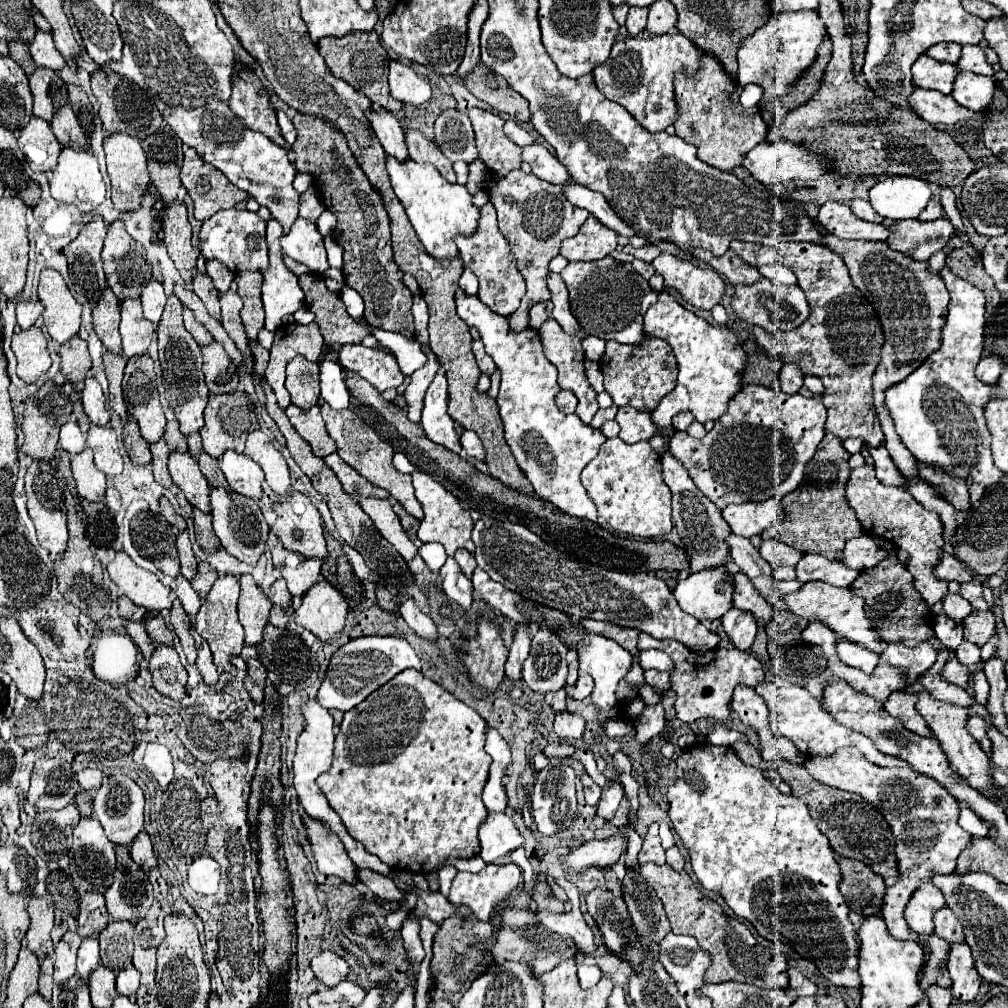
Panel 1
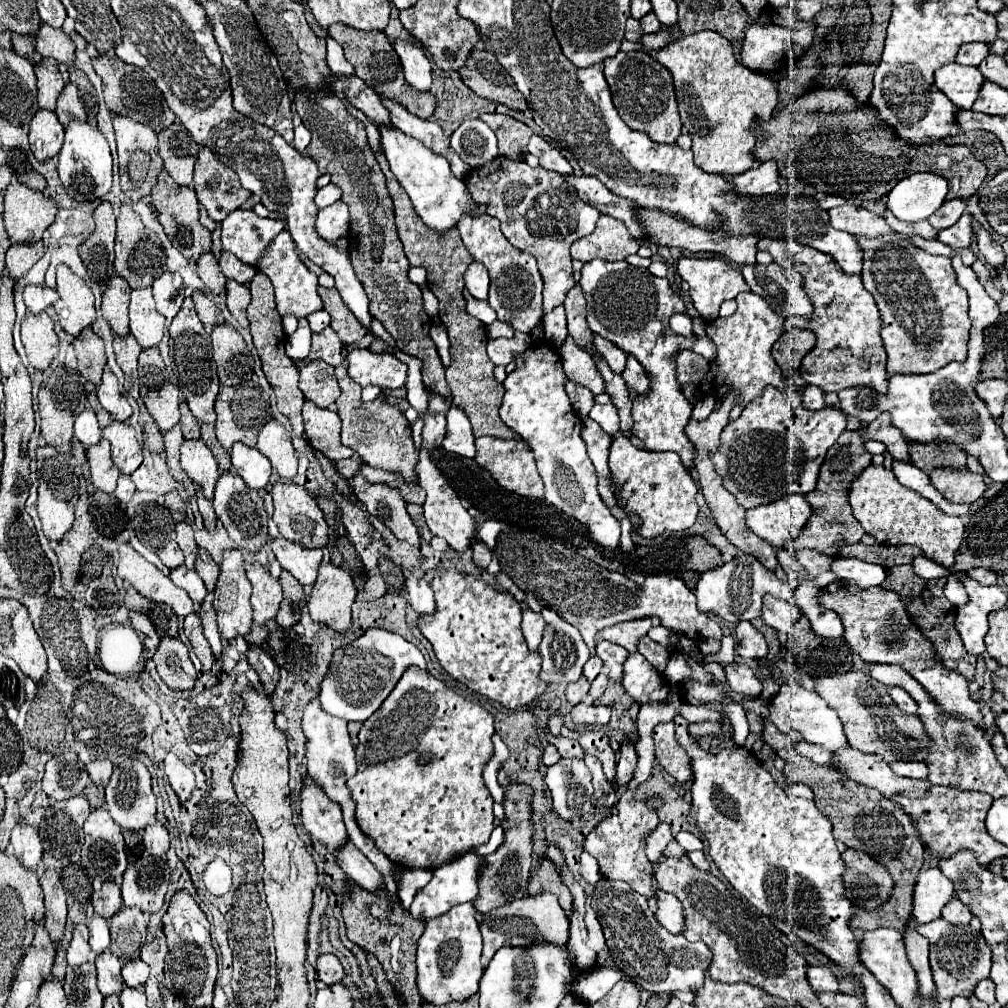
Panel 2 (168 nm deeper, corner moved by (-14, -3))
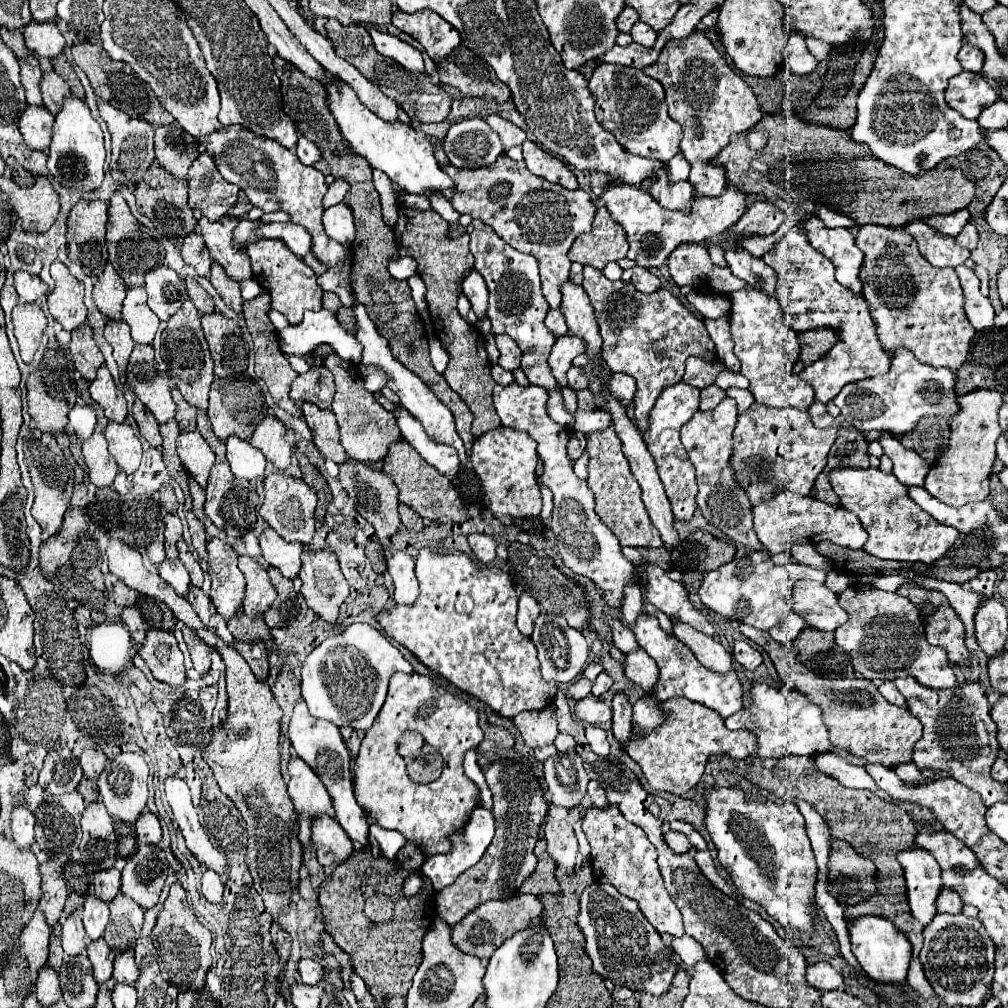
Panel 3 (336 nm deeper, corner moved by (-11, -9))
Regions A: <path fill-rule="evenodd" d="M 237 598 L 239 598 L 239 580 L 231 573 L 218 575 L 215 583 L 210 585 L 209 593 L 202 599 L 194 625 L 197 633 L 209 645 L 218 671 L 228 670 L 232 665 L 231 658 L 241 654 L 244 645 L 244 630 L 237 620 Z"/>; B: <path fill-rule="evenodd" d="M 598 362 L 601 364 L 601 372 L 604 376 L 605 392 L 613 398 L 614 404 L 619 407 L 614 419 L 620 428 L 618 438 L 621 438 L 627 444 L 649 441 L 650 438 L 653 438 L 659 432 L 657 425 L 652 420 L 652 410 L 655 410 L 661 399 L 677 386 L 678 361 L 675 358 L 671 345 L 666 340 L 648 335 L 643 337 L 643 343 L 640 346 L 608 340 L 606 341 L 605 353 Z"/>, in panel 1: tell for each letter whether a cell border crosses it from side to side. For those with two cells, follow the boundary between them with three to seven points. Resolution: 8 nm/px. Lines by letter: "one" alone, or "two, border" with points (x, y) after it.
A: one
B: two, border (619, 407), (621, 405), (633, 405), (638, 409), (651, 411)

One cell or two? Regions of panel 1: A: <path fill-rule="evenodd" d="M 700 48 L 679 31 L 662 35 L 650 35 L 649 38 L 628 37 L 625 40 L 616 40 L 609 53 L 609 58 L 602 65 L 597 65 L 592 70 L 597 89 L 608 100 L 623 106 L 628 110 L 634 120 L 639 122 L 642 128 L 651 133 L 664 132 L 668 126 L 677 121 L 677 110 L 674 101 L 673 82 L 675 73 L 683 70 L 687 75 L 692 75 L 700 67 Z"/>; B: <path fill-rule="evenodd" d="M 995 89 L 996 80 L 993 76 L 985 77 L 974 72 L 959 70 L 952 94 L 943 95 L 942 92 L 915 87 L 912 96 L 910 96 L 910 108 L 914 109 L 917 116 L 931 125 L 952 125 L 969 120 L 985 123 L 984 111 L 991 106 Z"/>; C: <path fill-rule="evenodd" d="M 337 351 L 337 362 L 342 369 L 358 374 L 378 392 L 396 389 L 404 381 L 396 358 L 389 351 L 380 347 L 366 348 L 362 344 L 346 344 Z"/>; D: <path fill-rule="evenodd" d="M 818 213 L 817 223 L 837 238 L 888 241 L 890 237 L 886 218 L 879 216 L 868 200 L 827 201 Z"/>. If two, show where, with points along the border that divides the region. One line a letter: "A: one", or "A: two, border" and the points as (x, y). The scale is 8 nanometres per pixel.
A: one
B: two, border (949, 95), (960, 105), (983, 113)
C: one
D: two, border (846, 202), (848, 207), (858, 217), (874, 223), (887, 224)

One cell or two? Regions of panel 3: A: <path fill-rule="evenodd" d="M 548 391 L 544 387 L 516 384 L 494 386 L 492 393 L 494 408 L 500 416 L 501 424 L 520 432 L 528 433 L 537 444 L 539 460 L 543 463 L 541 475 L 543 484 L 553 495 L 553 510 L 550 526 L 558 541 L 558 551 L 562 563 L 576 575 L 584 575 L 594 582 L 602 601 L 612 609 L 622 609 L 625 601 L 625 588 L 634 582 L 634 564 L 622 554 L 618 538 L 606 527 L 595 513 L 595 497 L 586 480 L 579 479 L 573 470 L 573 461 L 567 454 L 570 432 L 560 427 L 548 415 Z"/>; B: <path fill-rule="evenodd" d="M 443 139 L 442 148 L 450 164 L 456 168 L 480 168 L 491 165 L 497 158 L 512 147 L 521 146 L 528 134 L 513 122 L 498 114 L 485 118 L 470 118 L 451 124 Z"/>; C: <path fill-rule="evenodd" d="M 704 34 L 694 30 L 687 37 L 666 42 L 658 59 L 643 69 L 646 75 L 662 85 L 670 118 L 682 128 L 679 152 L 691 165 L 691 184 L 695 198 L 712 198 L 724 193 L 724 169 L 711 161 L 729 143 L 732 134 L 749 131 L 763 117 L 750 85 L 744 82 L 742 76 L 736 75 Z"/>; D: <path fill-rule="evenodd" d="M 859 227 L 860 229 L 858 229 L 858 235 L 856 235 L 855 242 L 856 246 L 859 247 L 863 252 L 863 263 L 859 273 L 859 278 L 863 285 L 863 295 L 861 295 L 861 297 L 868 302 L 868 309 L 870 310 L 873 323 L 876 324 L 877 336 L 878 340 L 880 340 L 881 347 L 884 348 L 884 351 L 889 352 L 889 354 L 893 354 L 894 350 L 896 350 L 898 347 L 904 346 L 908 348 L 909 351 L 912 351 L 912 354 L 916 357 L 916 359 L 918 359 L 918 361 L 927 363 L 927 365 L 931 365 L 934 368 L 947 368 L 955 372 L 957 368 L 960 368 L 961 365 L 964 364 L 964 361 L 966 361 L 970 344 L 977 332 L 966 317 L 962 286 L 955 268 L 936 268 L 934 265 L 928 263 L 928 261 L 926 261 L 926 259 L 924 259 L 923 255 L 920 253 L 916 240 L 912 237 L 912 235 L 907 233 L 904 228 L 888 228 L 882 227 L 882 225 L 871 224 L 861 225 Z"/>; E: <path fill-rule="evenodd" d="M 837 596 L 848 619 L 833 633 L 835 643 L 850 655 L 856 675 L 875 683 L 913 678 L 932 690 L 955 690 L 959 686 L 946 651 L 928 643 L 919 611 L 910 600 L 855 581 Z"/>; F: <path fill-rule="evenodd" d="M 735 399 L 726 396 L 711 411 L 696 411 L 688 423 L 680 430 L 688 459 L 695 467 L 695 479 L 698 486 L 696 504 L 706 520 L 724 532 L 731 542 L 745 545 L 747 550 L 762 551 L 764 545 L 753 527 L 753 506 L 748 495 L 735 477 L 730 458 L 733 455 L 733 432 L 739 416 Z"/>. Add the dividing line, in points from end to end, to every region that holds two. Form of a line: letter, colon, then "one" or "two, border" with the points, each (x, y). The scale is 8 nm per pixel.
A: one
B: two, border (485, 118), (488, 125), (499, 137), (505, 151)
C: one
D: one
E: one
F: one

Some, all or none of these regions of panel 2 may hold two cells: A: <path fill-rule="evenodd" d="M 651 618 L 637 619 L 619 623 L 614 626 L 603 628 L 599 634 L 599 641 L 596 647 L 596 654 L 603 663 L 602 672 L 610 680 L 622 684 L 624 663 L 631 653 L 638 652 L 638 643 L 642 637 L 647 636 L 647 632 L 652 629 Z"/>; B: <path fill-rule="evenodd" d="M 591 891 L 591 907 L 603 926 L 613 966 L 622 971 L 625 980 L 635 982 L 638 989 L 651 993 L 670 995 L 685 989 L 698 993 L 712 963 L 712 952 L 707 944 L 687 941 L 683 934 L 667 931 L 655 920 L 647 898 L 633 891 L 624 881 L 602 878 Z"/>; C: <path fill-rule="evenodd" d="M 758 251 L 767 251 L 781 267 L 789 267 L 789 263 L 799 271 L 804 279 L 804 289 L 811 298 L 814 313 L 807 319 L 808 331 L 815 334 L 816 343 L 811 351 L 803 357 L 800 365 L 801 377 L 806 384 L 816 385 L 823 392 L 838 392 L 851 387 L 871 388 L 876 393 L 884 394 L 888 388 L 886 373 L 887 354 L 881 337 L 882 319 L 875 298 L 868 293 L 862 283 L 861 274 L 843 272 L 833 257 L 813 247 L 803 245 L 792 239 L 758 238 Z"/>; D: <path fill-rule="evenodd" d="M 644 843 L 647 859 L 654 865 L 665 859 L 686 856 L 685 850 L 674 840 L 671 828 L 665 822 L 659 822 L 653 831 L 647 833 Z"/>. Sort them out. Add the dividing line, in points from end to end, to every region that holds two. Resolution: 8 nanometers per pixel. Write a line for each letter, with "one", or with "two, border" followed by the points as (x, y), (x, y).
A: two, border (599, 641), (609, 640), (613, 643), (618, 643), (629, 654)
B: one
C: one
D: two, border (673, 840), (665, 846), (659, 857), (661, 860)

